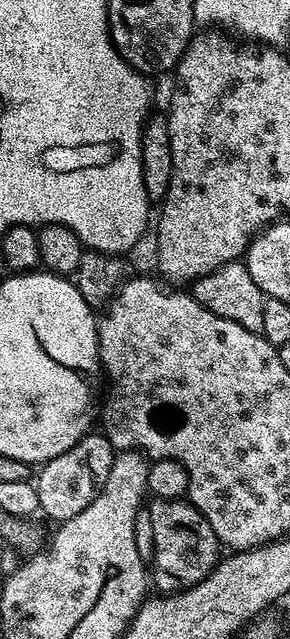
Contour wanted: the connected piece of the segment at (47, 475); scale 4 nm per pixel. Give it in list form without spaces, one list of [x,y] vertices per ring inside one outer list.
[[[88,433],[81,441],[77,441],[77,445],[65,449],[65,453],[42,464],[34,480],[39,498],[39,511],[55,519],[54,521],[77,517],[77,513],[81,513],[81,509],[85,509],[85,505],[89,505],[105,485],[105,477],[109,477],[109,469],[113,465],[115,456],[116,452],[106,435]]]

